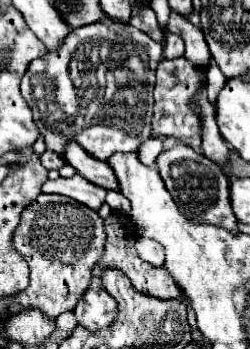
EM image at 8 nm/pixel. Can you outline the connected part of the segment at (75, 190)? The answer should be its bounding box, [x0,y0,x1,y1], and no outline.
[43,175,105,211]

